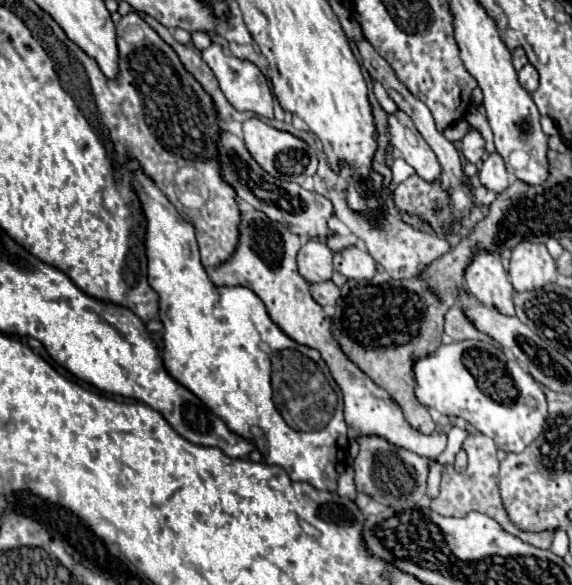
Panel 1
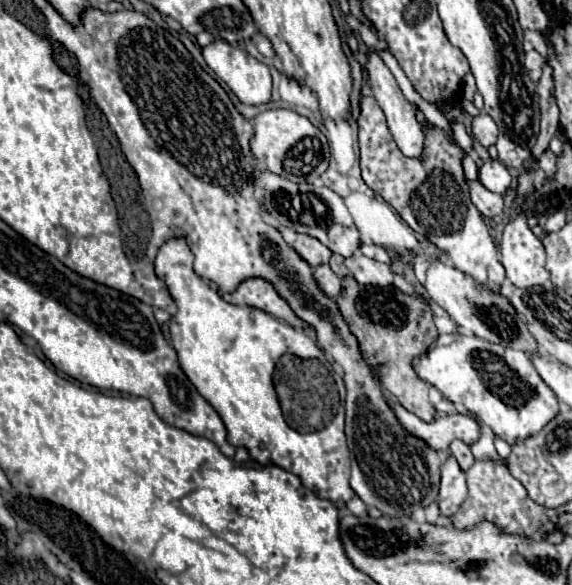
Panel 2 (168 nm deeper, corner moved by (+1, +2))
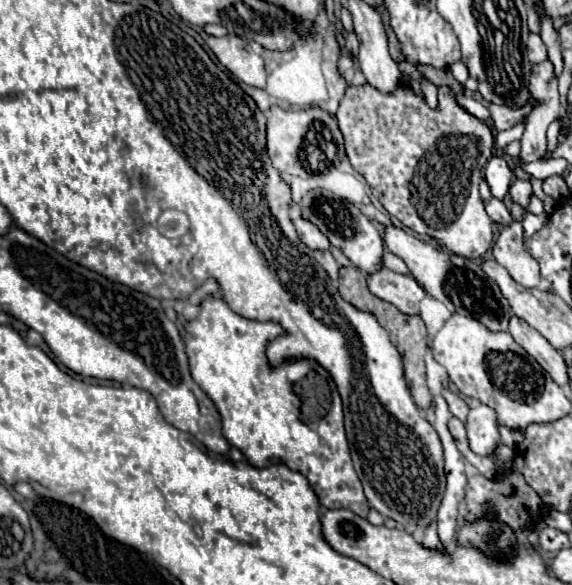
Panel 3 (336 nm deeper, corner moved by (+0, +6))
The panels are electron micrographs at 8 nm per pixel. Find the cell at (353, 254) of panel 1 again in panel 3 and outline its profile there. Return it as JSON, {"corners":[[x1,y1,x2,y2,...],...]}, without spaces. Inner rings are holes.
{"corners":[[390,269,368,275,368,287,376,297,396,305,406,315,418,315,418,305,426,297,426,291,416,283,412,275,400,275]]}

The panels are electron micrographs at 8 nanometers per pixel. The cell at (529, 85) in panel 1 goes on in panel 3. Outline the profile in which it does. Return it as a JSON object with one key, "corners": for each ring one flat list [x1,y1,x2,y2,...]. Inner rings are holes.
{"corners":[[530,33,530,39,528,39,528,59,532,63,542,63,546,57,548,57,548,53,546,53,546,47,544,47,540,35,538,33]]}

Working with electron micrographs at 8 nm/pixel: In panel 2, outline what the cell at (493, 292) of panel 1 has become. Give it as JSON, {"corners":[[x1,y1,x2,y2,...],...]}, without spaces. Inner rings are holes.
{"corners":[[363,97,359,115,359,147,363,181,381,195,411,229,423,233,439,249,449,253,455,267,471,275,491,293,499,293,505,281,505,269,499,261,499,251,467,195,467,183,461,167,463,149,453,145,437,127,425,129,425,151,419,159,407,159,395,145,381,107,373,97]]}

